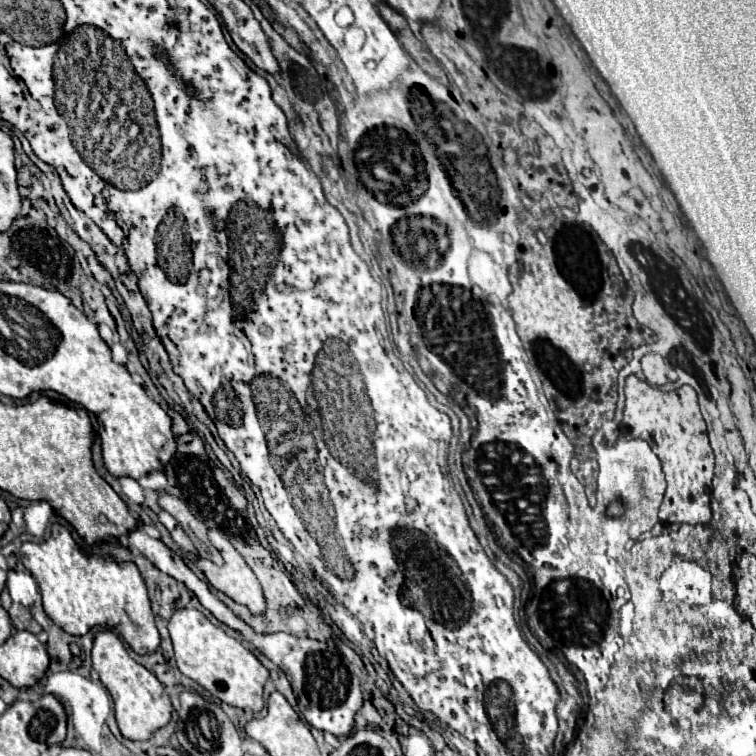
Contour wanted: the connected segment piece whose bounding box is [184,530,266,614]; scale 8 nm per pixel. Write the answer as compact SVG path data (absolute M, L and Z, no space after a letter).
M208 530L210 534L210 542L212 545L222 554L224 558L224 564L222 566L216 566L214 562L206 560L206 558L200 558L200 556L194 556L190 552L184 552L184 558L186 560L192 560L194 564L198 564L198 568L204 572L204 576L208 578L208 582L218 588L220 592L228 594L234 602L240 602L244 606L250 608L252 614L262 614L266 610L266 604L264 604L264 594L262 594L262 586L258 582L258 578L254 576L254 572L250 570L250 566L244 562L244 558L236 552L236 548L228 542L228 536L224 532L218 532L218 530Z

